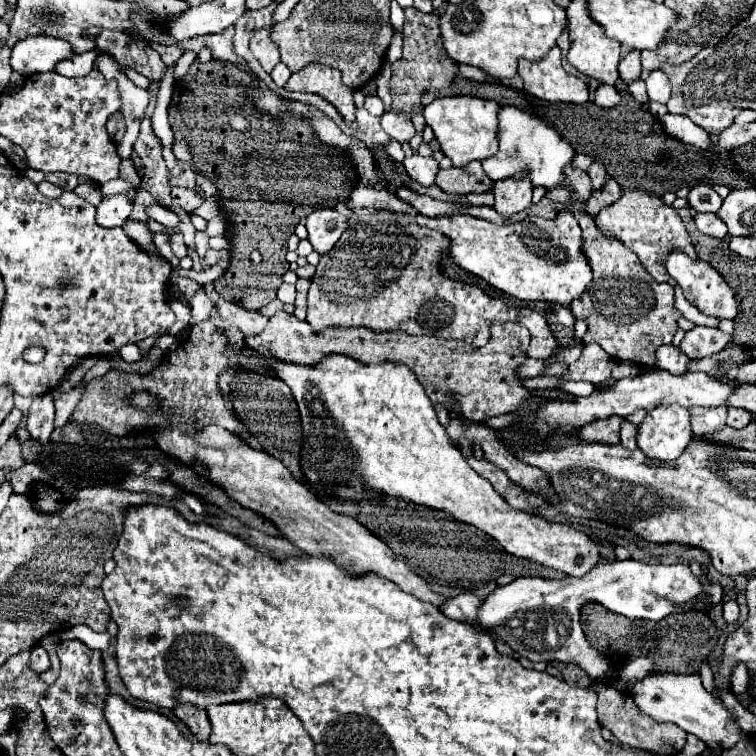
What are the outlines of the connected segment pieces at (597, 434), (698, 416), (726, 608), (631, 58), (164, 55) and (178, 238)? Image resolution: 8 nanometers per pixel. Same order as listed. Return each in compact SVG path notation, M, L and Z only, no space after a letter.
M617 416L591 422L583 430L579 430L579 440L581 442L619 444L619 426L621 426L621 422L623 422L623 418L617 418Z
M691 406L689 408L691 414L691 430L695 436L705 436L711 432L717 432L725 426L725 418L727 418L727 408L719 406L719 408L701 408L701 406Z
M736 600L723 604L723 617L728 623L735 623L739 618L739 605Z
M631 50L621 62L619 62L619 78L623 84L631 84L641 78L641 62L639 52Z
M151 42L151 48L161 56L161 60L163 60L165 64L173 64L173 62L179 60L181 54L183 54L181 46L177 46L177 44L167 46L167 44L155 44L155 42Z
M176 233L171 237L171 248L177 258L187 256L187 246L183 243L183 236Z

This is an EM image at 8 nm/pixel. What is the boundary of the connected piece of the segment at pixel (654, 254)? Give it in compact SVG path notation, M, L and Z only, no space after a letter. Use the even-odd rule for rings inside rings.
M625 190L619 202L607 206L605 210L601 210L597 214L595 224L603 234L607 232L611 238L617 238L619 242L623 242L623 246L627 246L631 252L635 252L639 256L641 264L645 266L645 270L657 282L669 280L669 274L665 270L665 258L673 250L681 250L683 254L689 254L691 258L697 256L677 210L663 204L661 198L653 198L645 192L641 194L641 190Z

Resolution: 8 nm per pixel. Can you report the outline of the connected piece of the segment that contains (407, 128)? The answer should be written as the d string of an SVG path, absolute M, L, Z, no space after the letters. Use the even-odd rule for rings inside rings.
M387 112L381 116L381 126L383 130L397 142L409 142L415 136L415 126L413 122L399 112Z

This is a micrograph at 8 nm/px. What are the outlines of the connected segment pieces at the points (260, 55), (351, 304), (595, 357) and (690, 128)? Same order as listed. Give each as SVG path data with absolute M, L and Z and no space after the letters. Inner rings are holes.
M267 26L267 28L259 30L259 32L255 32L255 36L253 36L251 42L249 42L251 54L261 62L261 66L263 66L263 70L265 70L267 74L275 68L275 64L279 64L279 50L277 50L277 46L275 46L273 40L271 40L269 30L271 30L271 28Z
M259 82L259 88L249 90L247 96L273 118L283 116L287 110L305 116L321 142L351 152L351 160L361 174L361 180L347 200L347 206L355 212L355 218L349 220L349 228L341 240L321 256L317 272L311 278L307 322L315 334L331 326L365 326L377 332L401 330L413 336L437 336L443 340L453 338L481 348L489 340L489 324L509 320L523 324L531 332L527 350L529 358L547 360L557 350L559 344L549 330L547 320L539 312L507 306L505 302L487 296L479 286L449 280L439 272L439 254L449 248L449 240L437 230L417 226L417 210L399 200L385 188L385 182L377 178L379 172L375 160L365 144L343 134L331 118L325 118L325 114L309 112L305 104L283 100L263 82Z
M589 344L583 348L581 358L569 366L565 380L585 380L599 386L609 380L613 364L615 362L605 354L605 350L601 350L601 346Z
M665 114L661 118L661 124L663 124L663 130L685 142L685 144L693 144L701 150L709 150L709 136L705 134L703 128L699 128L697 124L693 124L687 116L675 116L675 114Z

